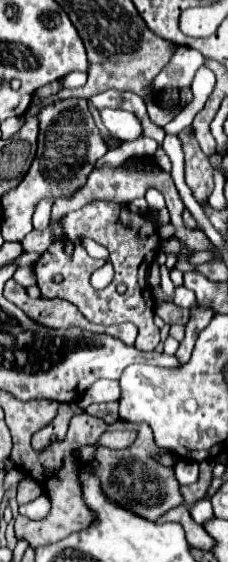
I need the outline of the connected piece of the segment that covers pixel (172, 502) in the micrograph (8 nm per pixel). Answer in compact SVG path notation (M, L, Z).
M126 423L126 427L136 429L138 439L128 449L122 449L122 451L98 447L92 467L94 467L94 473L102 481L102 491L106 495L110 495L114 501L122 503L122 507L126 507L126 509L130 509L130 511L134 511L134 513L138 513L150 521L156 521L166 511L184 503L180 489L178 489L180 485L178 485L172 469L162 467L160 463L154 461L154 455L164 451L164 449L158 449L158 445L154 443L150 427L146 423L140 423L140 425Z

